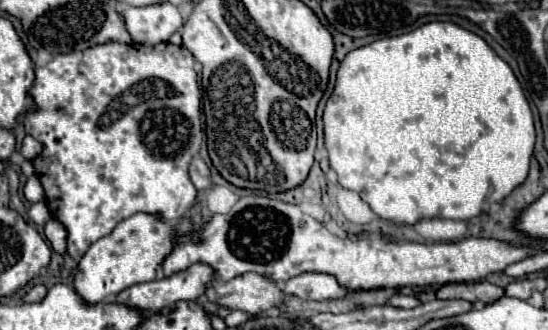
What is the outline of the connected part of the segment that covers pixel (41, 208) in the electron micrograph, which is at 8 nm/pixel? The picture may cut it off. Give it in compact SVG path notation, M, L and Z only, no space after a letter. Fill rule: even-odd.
M41 201L41 203L33 203L31 209L29 209L29 217L31 217L39 227L45 225L47 219L51 217L51 215L49 215L49 207L45 207L45 201Z

